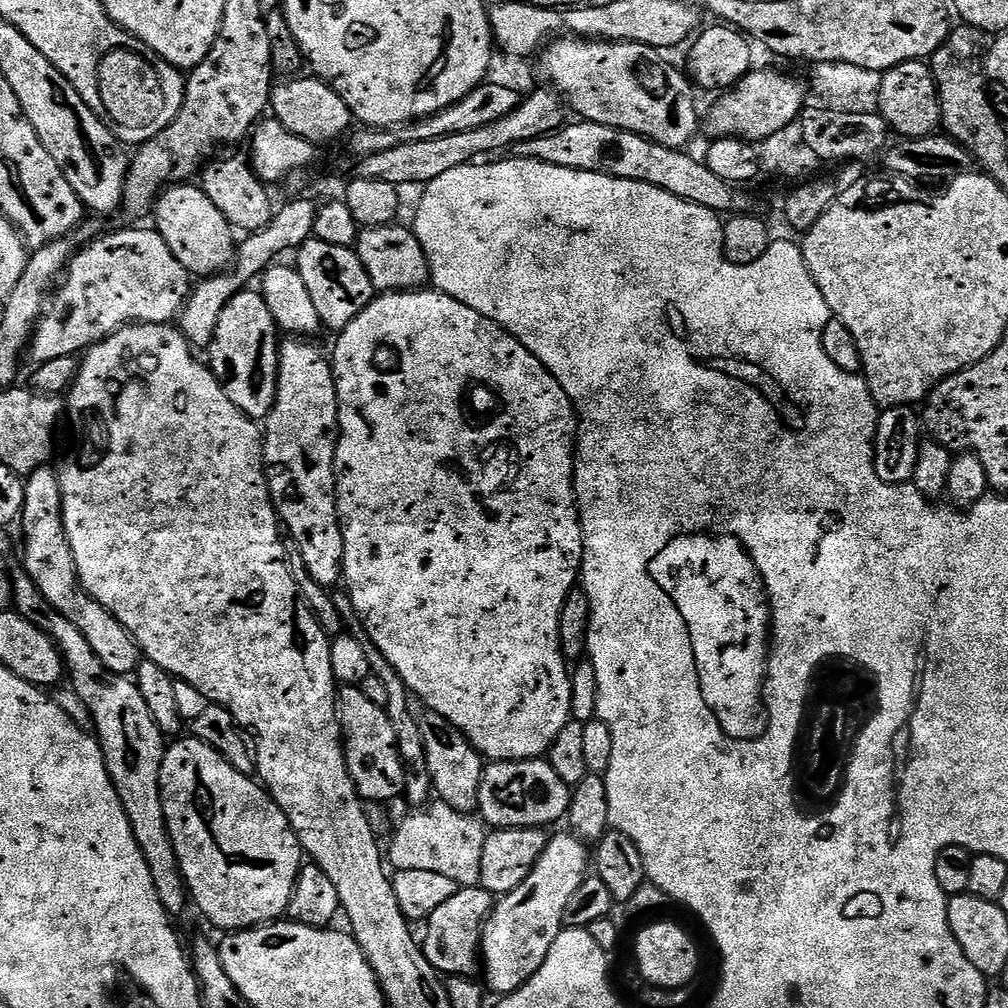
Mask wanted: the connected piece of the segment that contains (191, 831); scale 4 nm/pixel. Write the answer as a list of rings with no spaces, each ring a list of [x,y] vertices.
[[[195,738],[184,739],[167,745],[160,771],[160,793],[168,833],[188,884],[191,903],[197,904],[201,914],[214,927],[224,928],[225,933],[279,921],[288,911],[296,879],[306,860],[288,816],[252,776],[234,770],[218,750]]]

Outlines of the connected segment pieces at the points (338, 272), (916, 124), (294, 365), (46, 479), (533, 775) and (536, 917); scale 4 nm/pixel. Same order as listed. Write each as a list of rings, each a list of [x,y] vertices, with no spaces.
[[[313,238],[295,253],[294,267],[302,274],[302,282],[306,282],[306,290],[325,329],[339,330],[350,326],[350,322],[354,322],[354,318],[358,318],[358,314],[362,314],[377,295],[376,287],[370,282],[370,274],[366,274],[366,266],[362,266],[352,248],[330,246],[330,242]]]
[[[911,60],[894,66],[881,75],[881,90],[877,109],[897,137],[906,140],[921,140],[935,136],[941,131],[940,95],[931,67],[925,61]]]
[[[288,338],[285,341],[280,344],[276,401],[262,424],[268,490],[272,494],[277,517],[290,539],[298,542],[302,562],[306,562],[312,577],[325,586],[339,585],[344,575],[344,539],[340,515],[336,512],[336,442],[340,434],[336,379],[329,357],[322,349],[315,348],[304,338]]]
[[[45,466],[32,472],[26,477],[24,482],[24,506],[21,512],[20,527],[24,532],[24,568],[35,585],[38,586],[39,592],[64,618],[69,618],[70,622],[78,628],[86,637],[86,642],[94,648],[95,654],[99,660],[107,663],[110,671],[115,676],[131,677],[136,671],[137,661],[133,660],[111,660],[108,657],[112,646],[112,628],[114,621],[112,615],[104,607],[100,606],[92,596],[80,584],[77,578],[76,563],[73,560],[73,552],[70,550],[69,540],[65,534],[64,524],[64,507],[62,506],[62,494],[60,493],[60,477],[57,469],[52,466]]]
[[[547,759],[493,760],[485,767],[478,790],[478,816],[489,829],[543,828],[565,819],[571,804],[573,789],[558,774]]]
[[[575,834],[567,835],[553,835],[549,839],[526,882],[499,897],[484,923],[484,933],[480,936],[483,983],[500,992],[496,994],[517,992],[546,962],[550,946],[561,939],[566,906],[590,872],[590,852],[584,849],[585,841]]]

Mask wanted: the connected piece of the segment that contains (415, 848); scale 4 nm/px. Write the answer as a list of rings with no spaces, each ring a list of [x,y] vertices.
[[[434,802],[409,813],[396,827],[390,846],[386,848],[386,858],[393,871],[433,871],[453,879],[457,887],[474,888],[479,885],[482,848],[487,831],[477,817]]]

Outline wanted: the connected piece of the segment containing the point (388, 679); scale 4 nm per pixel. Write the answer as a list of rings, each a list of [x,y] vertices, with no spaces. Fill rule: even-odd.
[[[340,590],[340,593],[335,593],[332,596],[332,601],[342,618],[342,622],[350,629],[350,635],[358,638],[358,642],[362,642],[362,646],[366,649],[366,658],[370,658],[372,675],[384,683],[386,690],[390,690],[390,702],[386,711],[396,731],[398,750],[404,763],[406,782],[404,783],[403,799],[412,806],[427,805],[430,800],[428,796],[433,795],[432,779],[430,778],[430,770],[426,766],[426,746],[422,742],[419,719],[415,715],[412,717],[412,712],[408,709],[408,700],[410,701],[408,687],[404,685],[402,678],[398,678],[398,670],[394,670],[394,666],[390,666],[390,662],[386,662],[386,658],[378,650],[378,646],[374,646],[374,642],[368,637],[368,632],[361,624],[360,615],[354,610],[354,602],[349,598],[347,591]]]

